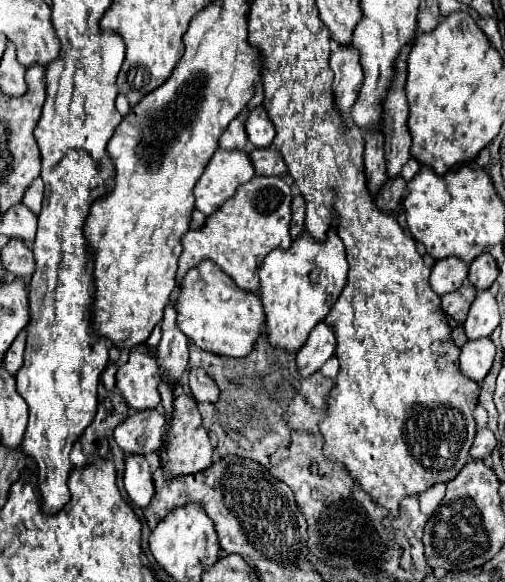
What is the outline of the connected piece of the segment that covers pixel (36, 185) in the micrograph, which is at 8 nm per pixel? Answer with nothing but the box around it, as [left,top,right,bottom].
[23,178,43,214]

